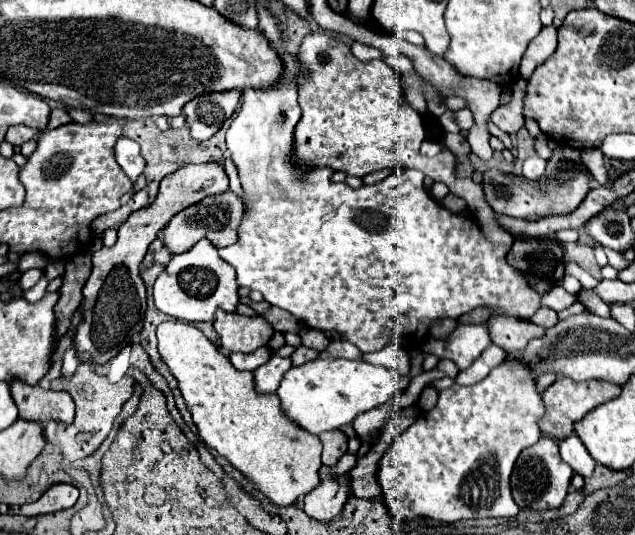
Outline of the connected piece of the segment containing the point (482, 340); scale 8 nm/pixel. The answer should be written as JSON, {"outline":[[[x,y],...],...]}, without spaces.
{"outline":[[[487,323],[457,325],[457,329],[441,341],[429,339],[423,345],[425,353],[433,353],[439,359],[451,359],[463,371],[467,369],[487,347],[491,345]]]}

